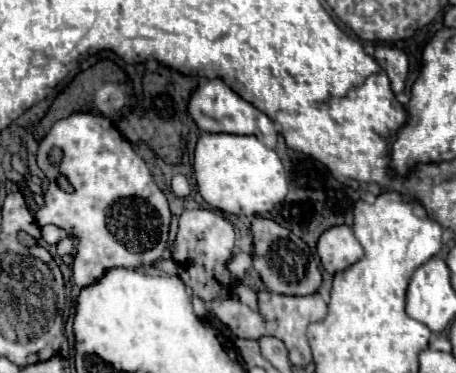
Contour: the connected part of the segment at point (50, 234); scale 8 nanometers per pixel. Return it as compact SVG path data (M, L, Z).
M48 224L48 226L42 226L42 238L46 244L58 244L58 240L62 238L62 230L54 224Z

